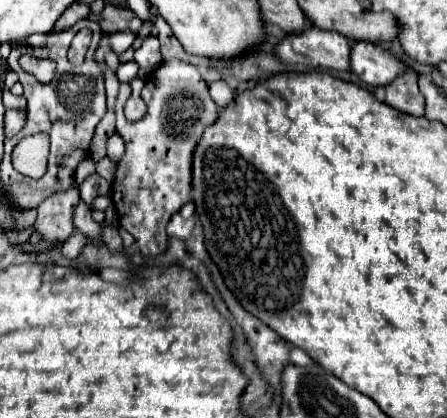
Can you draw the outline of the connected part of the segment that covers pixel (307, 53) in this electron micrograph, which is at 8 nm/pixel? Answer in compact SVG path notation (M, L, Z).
M315 26L305 28L301 34L285 36L277 44L277 56L287 64L303 64L309 68L331 68L351 72L349 66L351 42L337 34L325 32Z

